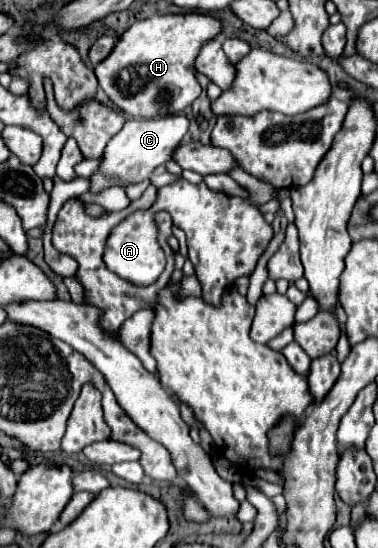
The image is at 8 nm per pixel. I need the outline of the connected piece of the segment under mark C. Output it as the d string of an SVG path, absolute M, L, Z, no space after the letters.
M178 113L158 119L128 119L122 131L108 143L100 171L90 177L92 181L90 191L96 193L108 189L118 181L138 183L142 179L148 179L158 165L164 165L172 157L174 149L180 145L186 131L188 131L188 119Z

